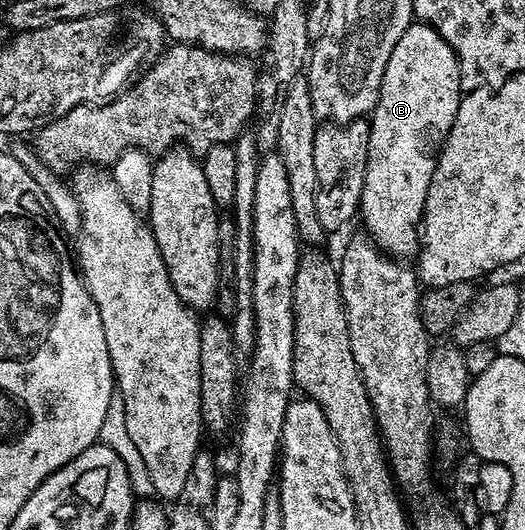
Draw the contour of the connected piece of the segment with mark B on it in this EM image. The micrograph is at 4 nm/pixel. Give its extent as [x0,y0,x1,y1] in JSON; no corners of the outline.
[359,23,463,259]

